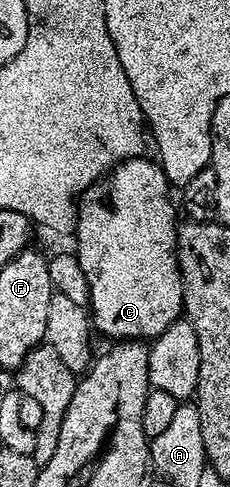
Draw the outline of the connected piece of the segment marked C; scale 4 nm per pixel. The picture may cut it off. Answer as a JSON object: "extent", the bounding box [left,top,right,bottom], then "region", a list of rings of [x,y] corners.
{"extent":[74,156,184,340],"region":[[[148,156],[139,158],[127,158],[126,161],[113,166],[100,181],[88,187],[78,199],[76,211],[76,247],[74,253],[78,264],[82,264],[82,272],[86,272],[86,284],[90,284],[90,322],[97,331],[99,329],[112,340],[155,340],[170,324],[174,324],[181,317],[184,308],[184,281],[180,275],[180,264],[176,261],[176,232],[178,229],[178,217],[176,210],[172,207],[172,198],[168,195],[170,180],[164,174],[159,161],[148,159]]]}

